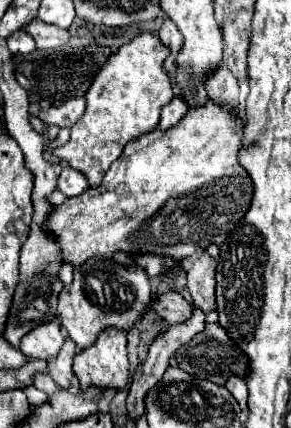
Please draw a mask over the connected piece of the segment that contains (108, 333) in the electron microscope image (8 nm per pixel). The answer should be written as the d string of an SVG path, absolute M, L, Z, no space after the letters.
M105 329L95 345L87 347L85 351L81 351L81 355L75 357L75 363L73 363L73 371L79 379L79 385L81 389L87 389L87 387L97 387L101 391L123 391L125 385L127 385L127 379L129 379L129 359L127 359L127 333L121 331L121 329Z

